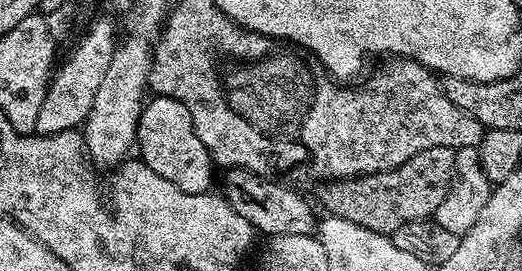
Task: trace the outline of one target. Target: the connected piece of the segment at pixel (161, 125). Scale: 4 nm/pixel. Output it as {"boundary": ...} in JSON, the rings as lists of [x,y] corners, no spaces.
{"boundary":[[[152,95],[144,103],[143,113],[137,126],[137,152],[144,164],[149,166],[161,178],[173,182],[185,194],[201,194],[212,191],[211,168],[213,161],[205,142],[197,138],[197,130],[193,130],[193,118],[189,118],[189,110],[181,102],[168,96]]]}

